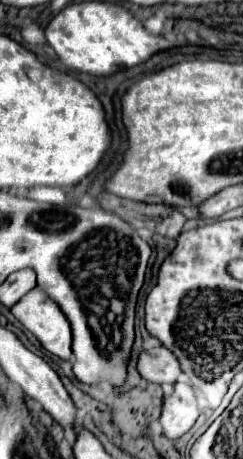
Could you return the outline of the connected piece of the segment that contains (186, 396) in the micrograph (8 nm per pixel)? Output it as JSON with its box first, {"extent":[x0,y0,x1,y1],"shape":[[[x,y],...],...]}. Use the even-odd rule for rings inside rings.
{"extent":[160,382,198,440],"shape":[[[176,382],[172,394],[166,396],[162,404],[160,422],[164,428],[164,436],[170,440],[180,438],[194,426],[196,418],[198,418],[198,406],[192,388],[184,382]]]}

